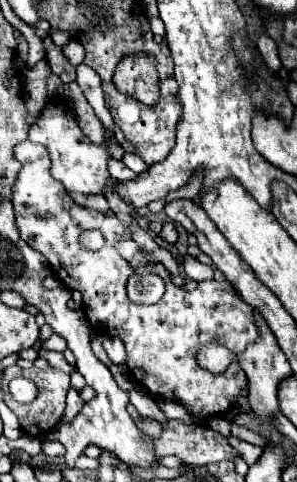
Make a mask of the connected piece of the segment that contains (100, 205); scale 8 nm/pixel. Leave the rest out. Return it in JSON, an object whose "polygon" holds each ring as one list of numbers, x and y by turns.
{"polygon":[[70,193,69,195,75,203,84,207,93,208,100,213,109,210,107,200,101,195,83,195,79,193]]}

